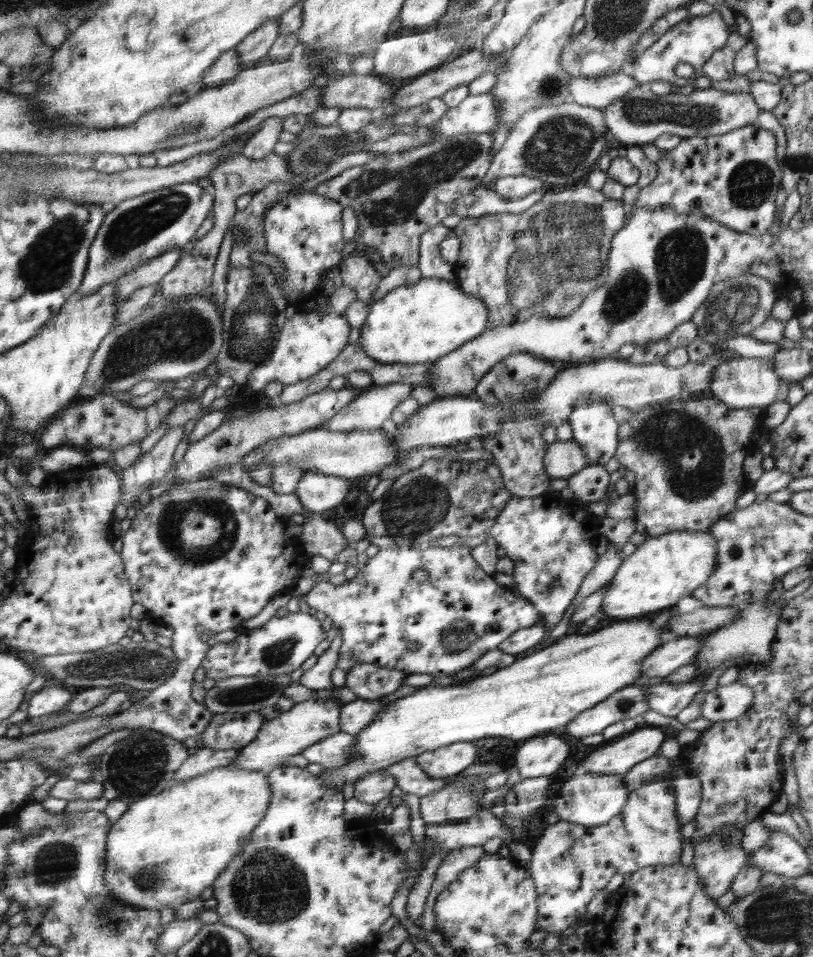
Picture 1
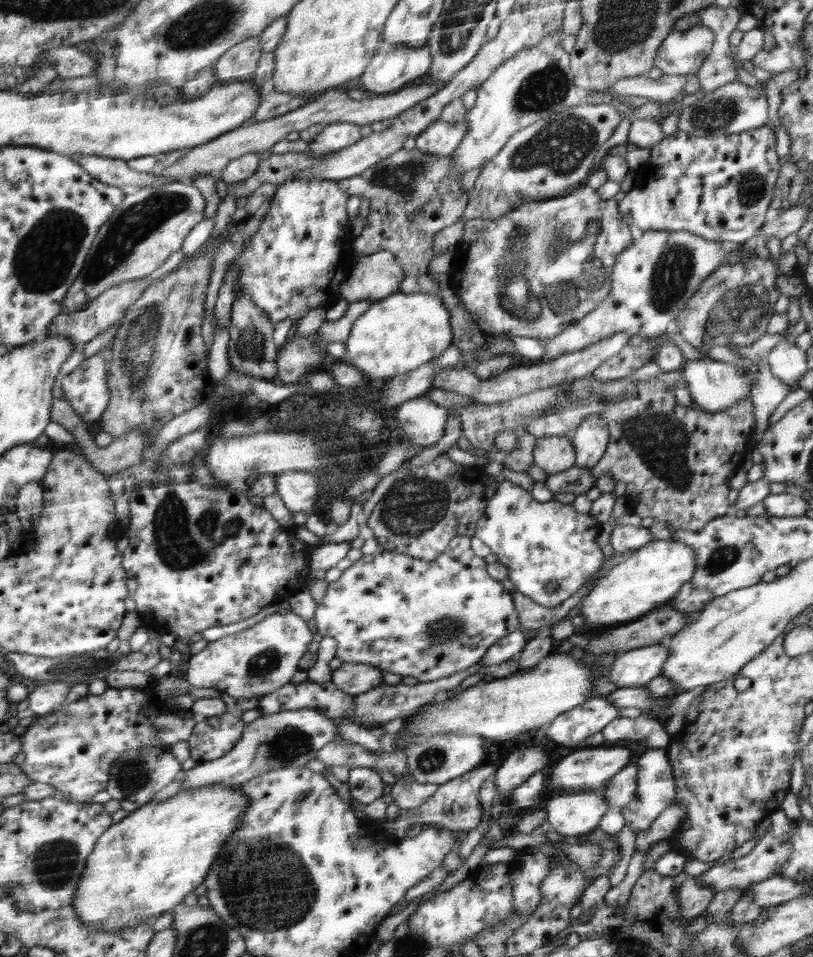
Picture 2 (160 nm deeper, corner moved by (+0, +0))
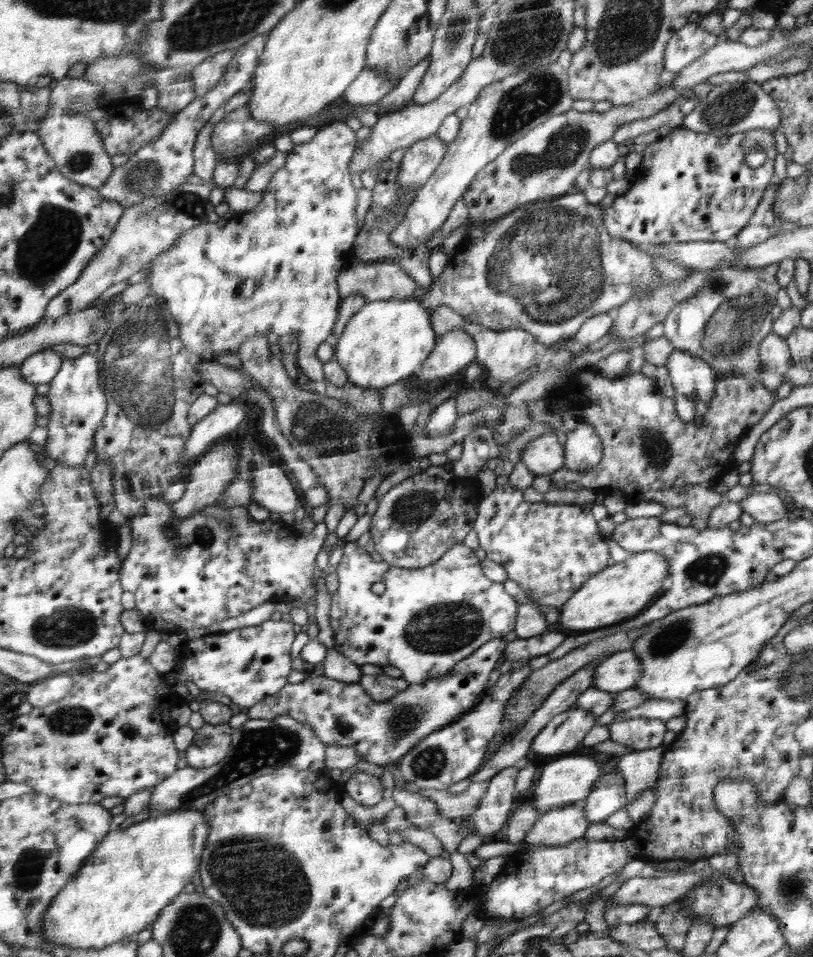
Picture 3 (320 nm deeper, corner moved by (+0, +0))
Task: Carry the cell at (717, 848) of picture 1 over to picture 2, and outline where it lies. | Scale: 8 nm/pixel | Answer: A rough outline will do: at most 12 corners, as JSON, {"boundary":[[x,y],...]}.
{"boundary":[[688,876],[678,893],[680,919],[690,923],[706,911],[716,892]]}

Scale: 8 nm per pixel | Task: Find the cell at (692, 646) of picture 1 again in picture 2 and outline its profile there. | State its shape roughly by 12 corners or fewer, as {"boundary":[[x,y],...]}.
{"boundary":[[661,643],[615,658],[607,677],[617,688],[660,676],[668,649]]}

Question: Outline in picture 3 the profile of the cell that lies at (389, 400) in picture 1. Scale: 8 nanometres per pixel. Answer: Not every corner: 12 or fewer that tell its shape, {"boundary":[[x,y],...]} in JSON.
{"boundary":[[455,328],[437,337],[414,378],[424,384],[474,362],[475,340]]}

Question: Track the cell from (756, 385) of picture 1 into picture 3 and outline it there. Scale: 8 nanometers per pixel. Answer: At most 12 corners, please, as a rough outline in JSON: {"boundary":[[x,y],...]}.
{"boundary":[[680,349],[665,366],[676,393],[709,404],[719,377]]}

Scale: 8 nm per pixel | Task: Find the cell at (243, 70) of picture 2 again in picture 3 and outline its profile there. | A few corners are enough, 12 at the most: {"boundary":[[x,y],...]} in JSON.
{"boundary":[[235,49],[225,50],[194,67],[195,96],[209,92],[226,74]]}

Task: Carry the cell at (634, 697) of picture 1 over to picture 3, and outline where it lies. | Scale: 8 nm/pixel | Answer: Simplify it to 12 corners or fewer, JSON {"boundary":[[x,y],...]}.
{"boundary":[[580,707],[557,714],[533,738],[536,754],[580,746],[596,724]]}

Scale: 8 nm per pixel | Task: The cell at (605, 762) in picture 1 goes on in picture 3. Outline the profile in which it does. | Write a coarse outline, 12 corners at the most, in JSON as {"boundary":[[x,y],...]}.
{"boundary":[[602,756],[549,760],[532,790],[544,813],[583,802]]}

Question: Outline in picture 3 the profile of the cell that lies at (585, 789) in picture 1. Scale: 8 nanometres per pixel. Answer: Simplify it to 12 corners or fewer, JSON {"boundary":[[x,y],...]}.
{"boundary":[[581,802],[541,813],[526,846],[560,846],[584,838]]}

